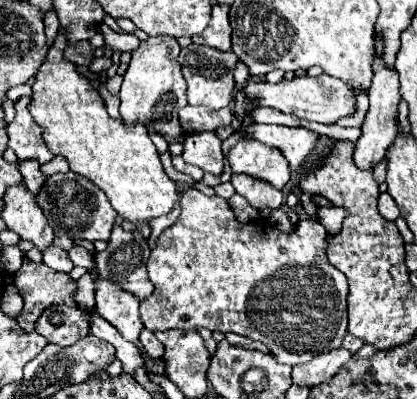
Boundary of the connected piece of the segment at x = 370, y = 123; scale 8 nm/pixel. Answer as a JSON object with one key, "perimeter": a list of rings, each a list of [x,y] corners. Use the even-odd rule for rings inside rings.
{"perimeter":[[[375,36],[375,42],[373,42],[373,48],[375,48],[375,62],[373,62],[373,84],[369,88],[369,100],[371,100],[371,106],[369,106],[369,112],[365,114],[365,122],[361,126],[363,130],[363,136],[357,140],[357,148],[355,148],[355,164],[363,170],[367,168],[373,168],[377,162],[383,160],[389,144],[393,144],[393,140],[397,138],[397,108],[399,108],[399,102],[401,102],[401,96],[399,96],[399,76],[397,76],[397,70],[395,68],[385,68],[381,64],[381,38]]]}

